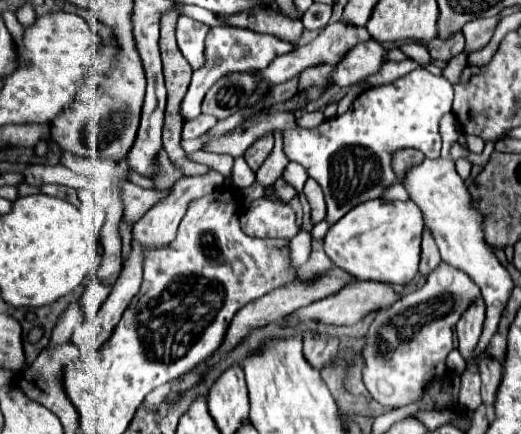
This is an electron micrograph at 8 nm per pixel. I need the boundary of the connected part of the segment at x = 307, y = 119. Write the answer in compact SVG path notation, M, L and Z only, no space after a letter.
M313 111L304 114L297 119L297 124L303 128L314 128L325 120L324 114L320 111Z

